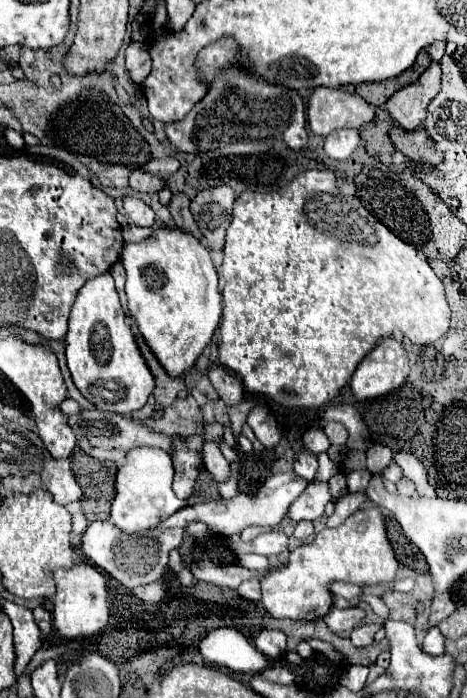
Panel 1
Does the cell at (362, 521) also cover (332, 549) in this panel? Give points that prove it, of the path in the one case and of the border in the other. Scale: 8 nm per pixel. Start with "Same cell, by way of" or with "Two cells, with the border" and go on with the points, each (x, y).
Same cell, by way of (341, 533)

